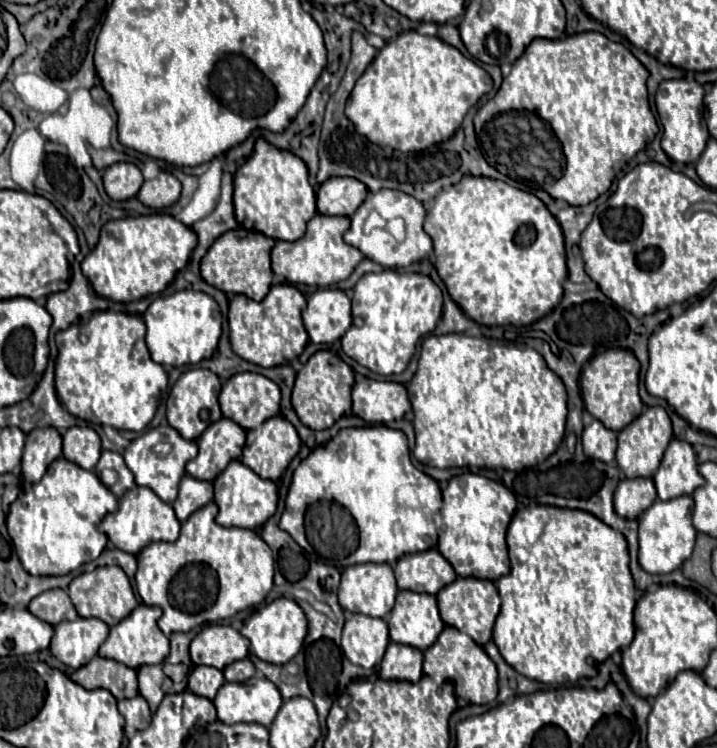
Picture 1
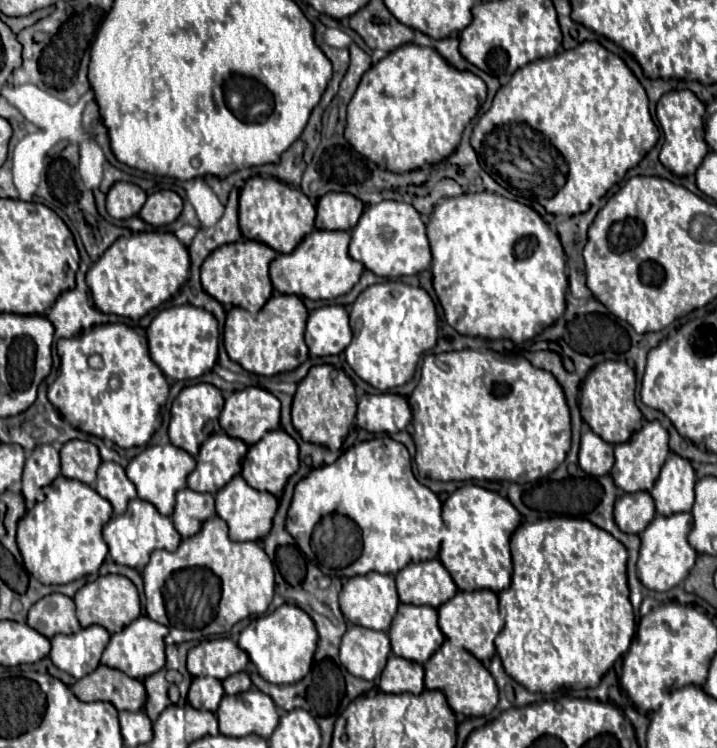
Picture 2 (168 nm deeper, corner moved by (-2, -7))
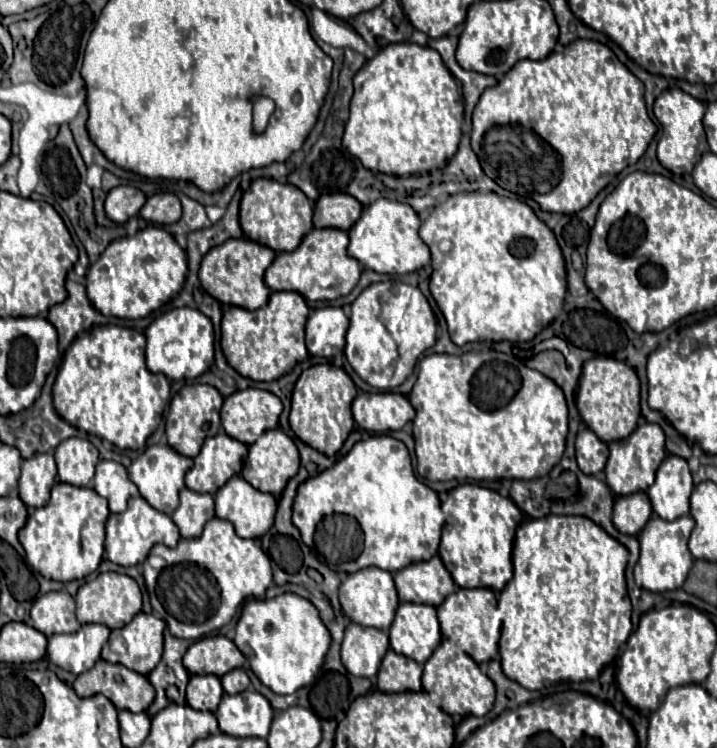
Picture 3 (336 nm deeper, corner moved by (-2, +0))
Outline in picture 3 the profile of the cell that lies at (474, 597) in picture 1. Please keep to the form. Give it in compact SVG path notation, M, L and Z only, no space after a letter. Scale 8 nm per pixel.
M457 589L437 607L437 615L439 615L443 638L455 641L455 645L459 649L467 651L477 663L487 663L487 661L491 661L491 657L497 655L497 643L501 637L501 617L497 611L497 597L491 589Z

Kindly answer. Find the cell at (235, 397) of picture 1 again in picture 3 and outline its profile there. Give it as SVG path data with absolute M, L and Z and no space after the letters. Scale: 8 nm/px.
M243 389L225 397L221 407L221 423L229 437L251 445L255 439L275 429L283 411L281 399L265 389Z

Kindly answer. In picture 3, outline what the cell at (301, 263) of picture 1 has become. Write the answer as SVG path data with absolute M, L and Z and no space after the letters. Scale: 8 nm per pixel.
M313 229L295 251L279 253L265 273L265 283L273 291L297 291L311 301L331 301L347 295L359 281L361 265L347 255L349 237L341 229Z

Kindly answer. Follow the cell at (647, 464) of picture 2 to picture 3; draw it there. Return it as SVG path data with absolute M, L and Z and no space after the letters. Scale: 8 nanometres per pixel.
M641 421L639 427L623 441L609 443L609 459L605 465L605 477L607 485L617 495L631 495L637 491L647 491L655 481L655 471L665 459L665 433L659 425Z

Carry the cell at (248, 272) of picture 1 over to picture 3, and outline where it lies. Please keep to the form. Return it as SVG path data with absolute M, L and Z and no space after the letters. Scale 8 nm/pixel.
M227 239L223 245L217 245L203 257L199 269L201 287L219 303L237 305L249 311L261 309L267 305L271 293L271 289L265 285L265 269L273 259L275 251L267 249L265 245L259 245L251 239Z

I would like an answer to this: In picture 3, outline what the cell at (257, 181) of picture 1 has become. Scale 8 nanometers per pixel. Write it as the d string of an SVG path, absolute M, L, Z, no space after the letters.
M265 177L255 179L251 183L251 187L243 193L239 207L239 221L245 237L255 243L267 245L277 253L293 251L301 243L301 239L313 229L311 215L313 215L313 203L301 189L297 189L291 183L279 183L275 179Z

